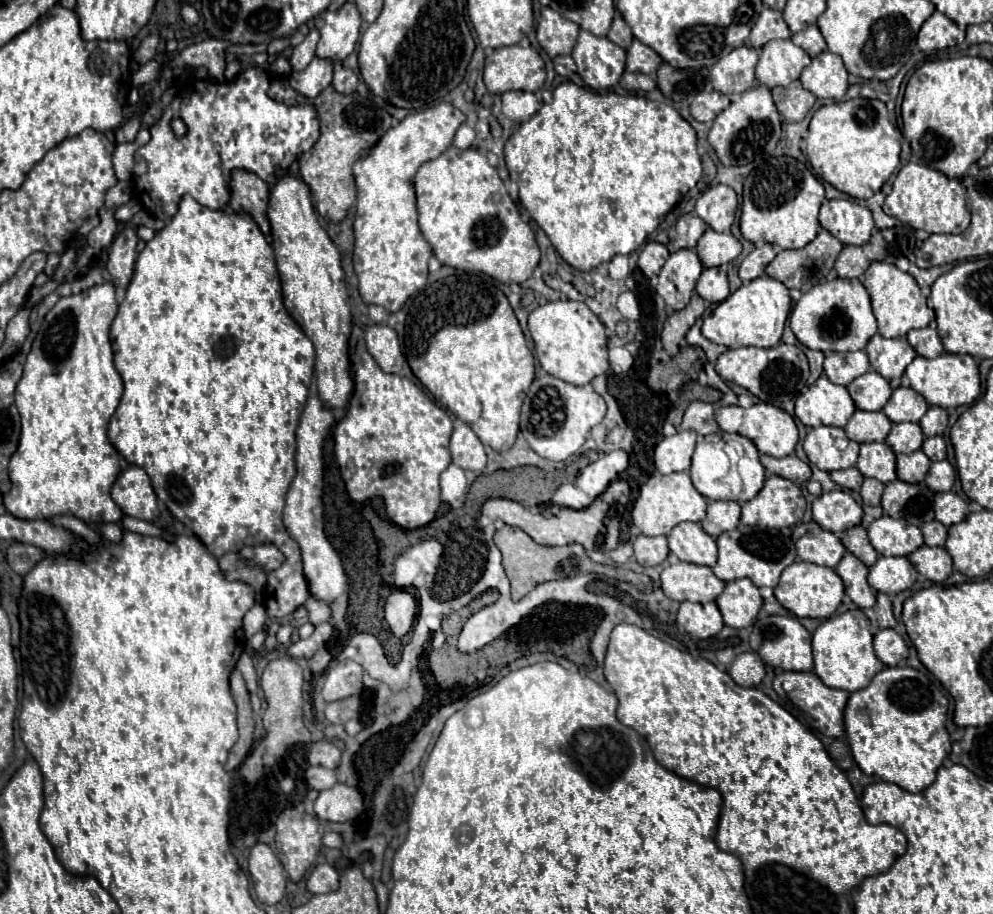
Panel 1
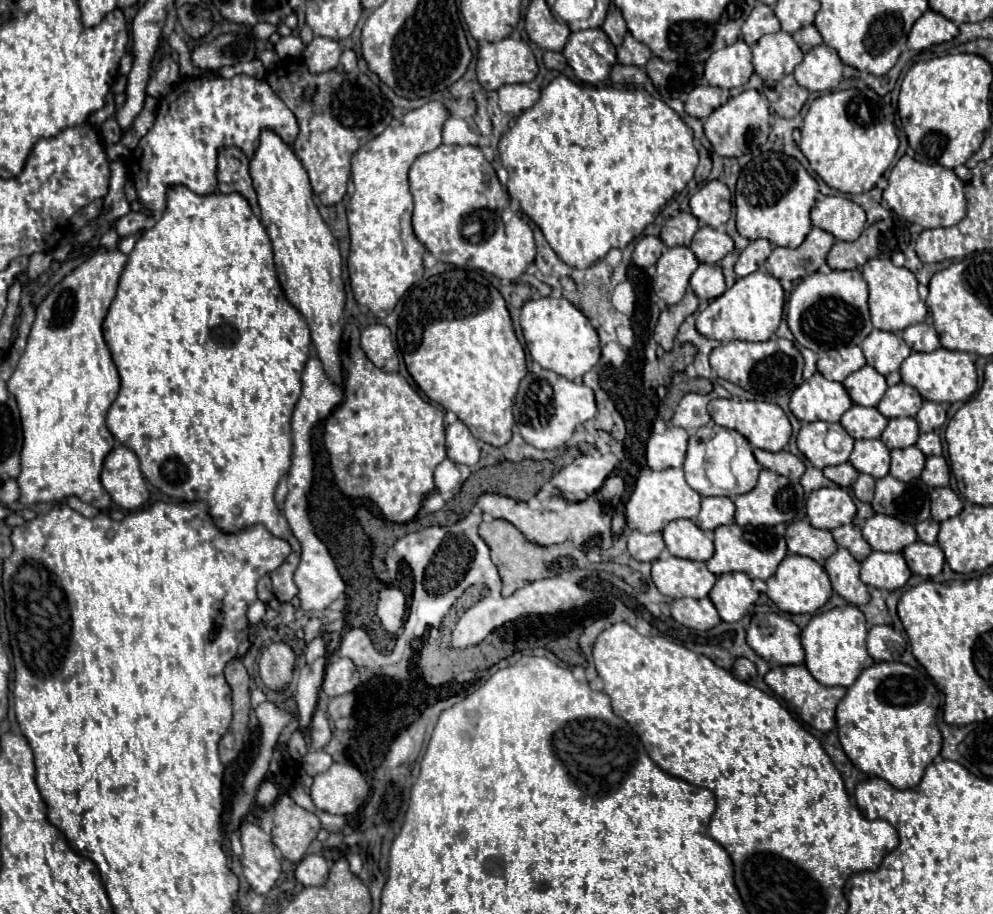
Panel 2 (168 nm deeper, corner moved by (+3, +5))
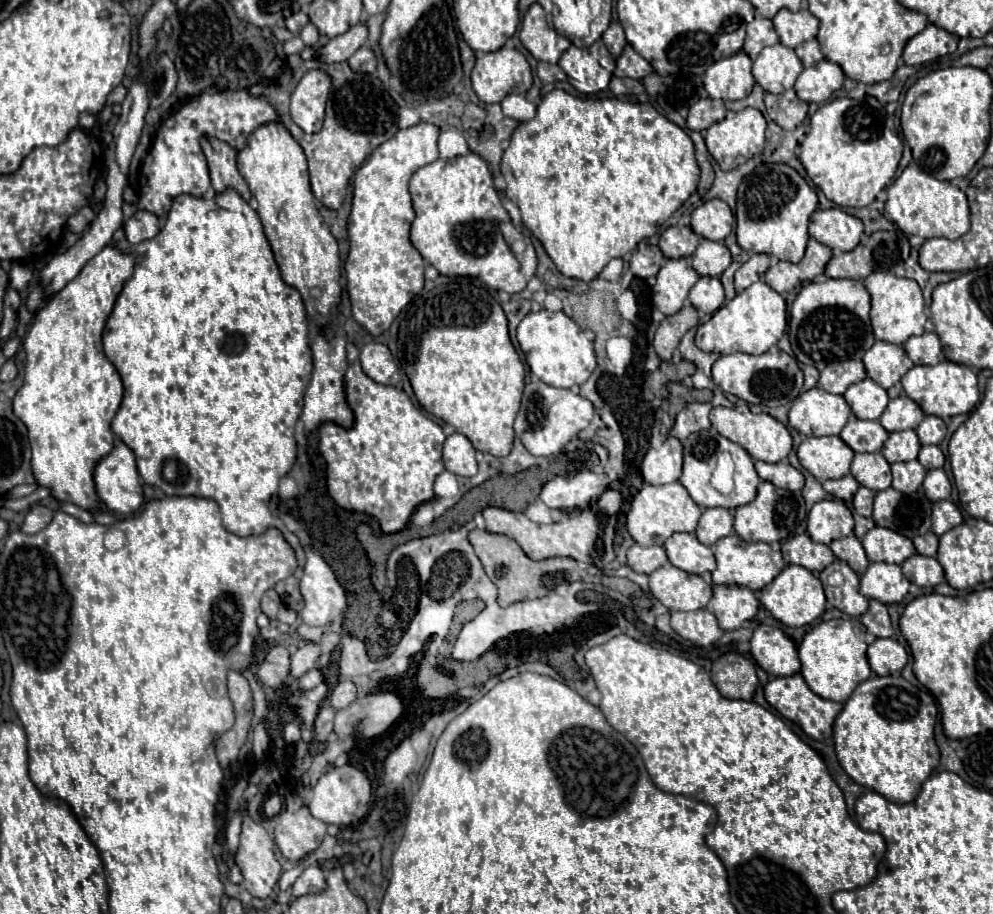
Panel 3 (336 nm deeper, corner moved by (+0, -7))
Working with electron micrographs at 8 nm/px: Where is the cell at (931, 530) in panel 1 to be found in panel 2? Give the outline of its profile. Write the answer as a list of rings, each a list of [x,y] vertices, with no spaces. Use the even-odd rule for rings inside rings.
[[[929,518],[929,520],[923,520],[915,526],[917,534],[919,534],[919,540],[925,542],[925,544],[935,544],[937,542],[937,534],[939,534],[939,522]]]

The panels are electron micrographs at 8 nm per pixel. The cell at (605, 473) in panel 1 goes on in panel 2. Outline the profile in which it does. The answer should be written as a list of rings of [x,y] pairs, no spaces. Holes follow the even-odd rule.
[[[583,454],[569,466],[561,468],[559,474],[551,478],[551,484],[563,492],[597,492],[609,474],[615,470],[619,458],[615,454]]]

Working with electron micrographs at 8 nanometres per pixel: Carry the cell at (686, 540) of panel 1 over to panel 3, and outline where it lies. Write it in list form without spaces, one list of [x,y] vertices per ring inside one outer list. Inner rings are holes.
[[[680,532],[672,534],[664,542],[664,550],[668,554],[668,560],[690,574],[702,574],[702,572],[712,572],[716,568],[716,560],[712,554],[710,546],[704,546],[696,534]]]

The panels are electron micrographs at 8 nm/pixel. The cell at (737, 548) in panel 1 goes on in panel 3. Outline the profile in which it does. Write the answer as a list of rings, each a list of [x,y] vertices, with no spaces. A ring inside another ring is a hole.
[[[734,532],[726,538],[720,538],[714,544],[714,556],[716,556],[716,570],[712,572],[714,584],[738,584],[738,586],[746,586],[750,590],[762,590],[786,566],[782,554],[778,550],[774,550],[770,544],[766,544],[766,542],[744,542]]]

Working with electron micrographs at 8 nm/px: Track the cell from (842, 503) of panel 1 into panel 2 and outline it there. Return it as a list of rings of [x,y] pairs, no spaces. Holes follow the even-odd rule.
[[[839,486],[819,488],[807,498],[807,518],[815,528],[839,528],[851,524],[855,518],[853,498]]]

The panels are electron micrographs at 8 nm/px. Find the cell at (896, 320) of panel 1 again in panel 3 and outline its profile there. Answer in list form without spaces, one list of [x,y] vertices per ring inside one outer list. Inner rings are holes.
[[[878,269],[864,280],[864,286],[872,296],[870,320],[876,340],[884,340],[890,344],[904,344],[910,336],[924,332],[926,324],[924,298],[920,286],[914,280],[898,278],[891,270]]]

